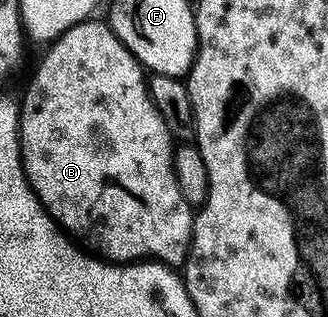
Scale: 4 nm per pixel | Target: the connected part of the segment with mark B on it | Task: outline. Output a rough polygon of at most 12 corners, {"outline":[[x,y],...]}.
{"outline":[[111,25],[51,42],[20,102],[44,210],[112,263],[183,266],[193,206]]}

